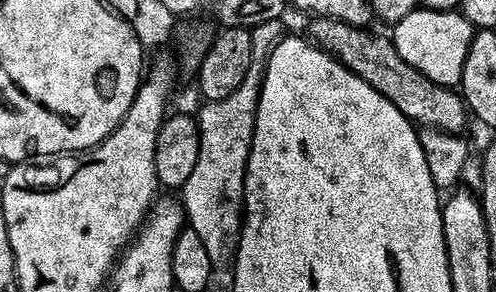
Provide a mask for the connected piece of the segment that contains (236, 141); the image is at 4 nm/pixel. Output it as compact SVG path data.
M253 68L230 96L205 101L196 118L200 130L200 151L189 178L182 187L182 205L187 225L198 232L213 267L233 265L240 237L244 205L244 173L254 136L258 99L264 95L266 82L259 69Z

